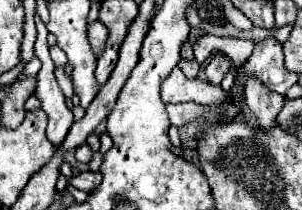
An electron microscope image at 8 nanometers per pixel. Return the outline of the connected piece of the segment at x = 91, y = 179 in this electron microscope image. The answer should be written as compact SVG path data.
M90 170L80 172L80 174L76 174L68 180L70 186L74 186L78 190L84 190L84 192L92 192L100 182L102 182L102 174L100 172L90 172Z

